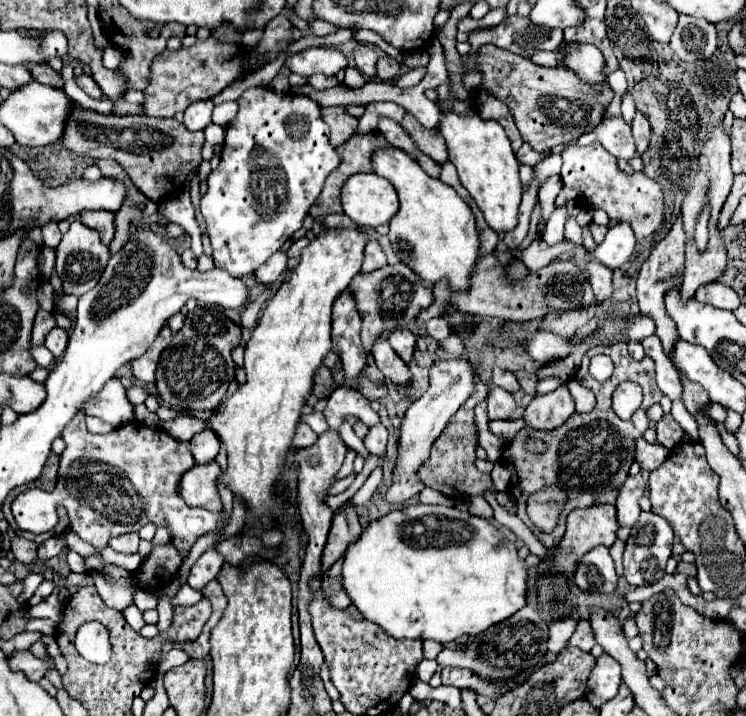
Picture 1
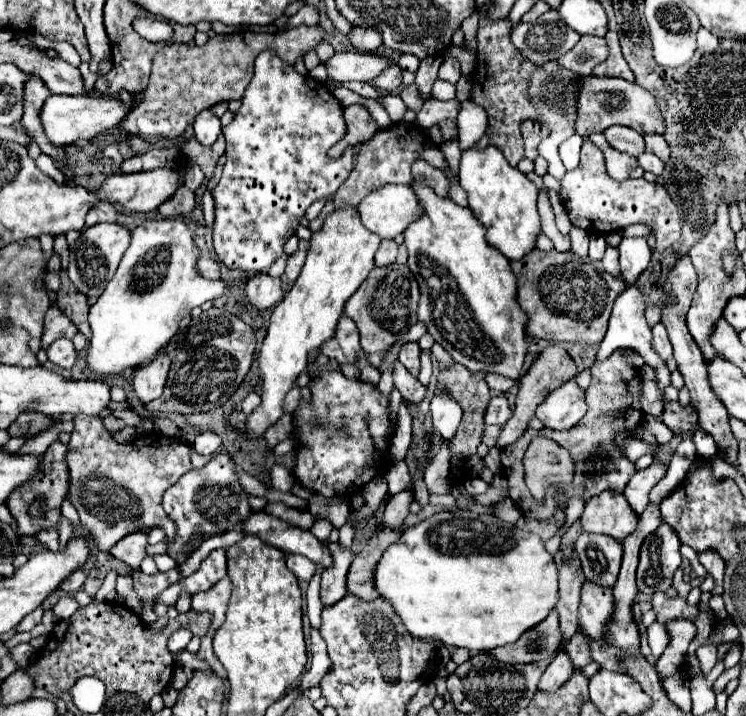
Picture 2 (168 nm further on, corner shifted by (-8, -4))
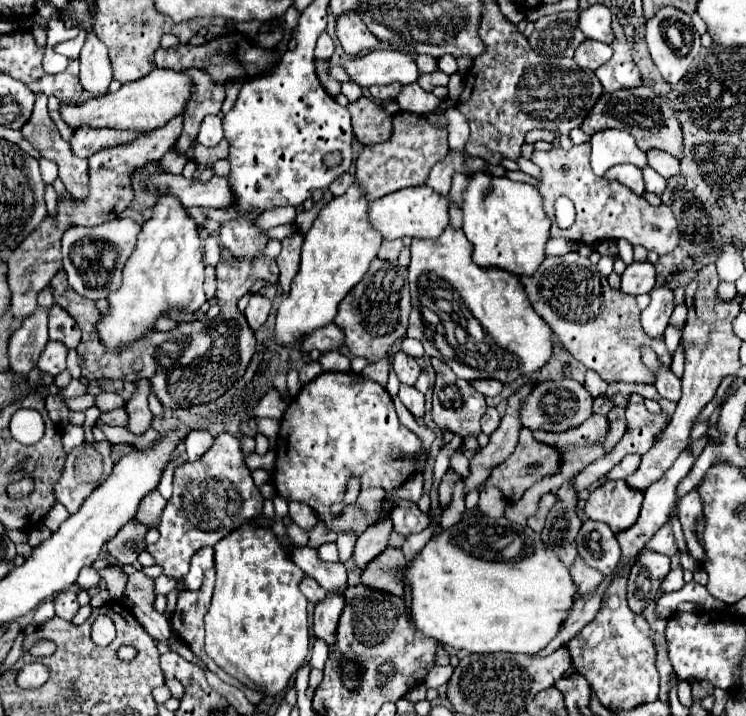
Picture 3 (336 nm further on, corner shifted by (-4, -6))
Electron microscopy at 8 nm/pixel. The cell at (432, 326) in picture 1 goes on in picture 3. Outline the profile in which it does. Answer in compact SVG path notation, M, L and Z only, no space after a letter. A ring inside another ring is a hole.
M406 337L402 343L400 343L400 351L404 351L406 355L414 357L414 359L420 359L424 355L424 349L422 349L422 343L416 341L416 339L410 339Z

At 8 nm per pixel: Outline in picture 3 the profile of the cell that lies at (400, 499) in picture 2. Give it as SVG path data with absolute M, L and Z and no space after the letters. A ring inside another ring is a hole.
M382 519L380 523L368 527L356 541L354 547L354 563L356 567L362 571L372 559L376 559L376 555L380 555L386 547L388 535L392 533L392 519Z

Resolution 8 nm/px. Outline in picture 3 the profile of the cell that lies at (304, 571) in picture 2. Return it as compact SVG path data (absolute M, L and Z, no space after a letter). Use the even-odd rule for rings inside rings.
M304 577L304 581L300 583L300 591L308 597L308 601L310 603L320 603L324 597L326 597L326 591L314 581L314 579L308 579L308 577Z

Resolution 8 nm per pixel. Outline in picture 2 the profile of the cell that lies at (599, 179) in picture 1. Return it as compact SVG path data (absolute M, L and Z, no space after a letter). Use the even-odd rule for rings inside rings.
M588 139L582 145L582 157L576 169L568 171L560 181L562 203L570 215L574 227L594 229L594 233L620 231L632 223L650 223L656 231L656 249L664 251L680 239L680 215L678 207L670 199L668 191L660 183L648 183L646 179L614 181L604 163L602 151Z

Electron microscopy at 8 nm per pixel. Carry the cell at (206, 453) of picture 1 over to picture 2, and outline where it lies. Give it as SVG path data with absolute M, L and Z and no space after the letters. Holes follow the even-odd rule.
M204 431L204 433L198 433L198 435L196 435L194 451L200 453L200 455L212 455L220 445L222 445L222 439L220 439L216 433Z

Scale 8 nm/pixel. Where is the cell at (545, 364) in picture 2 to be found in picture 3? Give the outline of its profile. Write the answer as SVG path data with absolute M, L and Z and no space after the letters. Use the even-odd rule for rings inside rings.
M524 385L518 393L514 393L508 399L508 409L506 415L500 423L500 427L490 435L490 441L486 447L482 447L472 459L470 459L470 475L464 479L464 495L488 479L494 467L504 463L512 451L516 449L518 443L518 433L520 433L520 421L516 419L516 403L520 403L520 395L524 391L530 391L532 385Z

